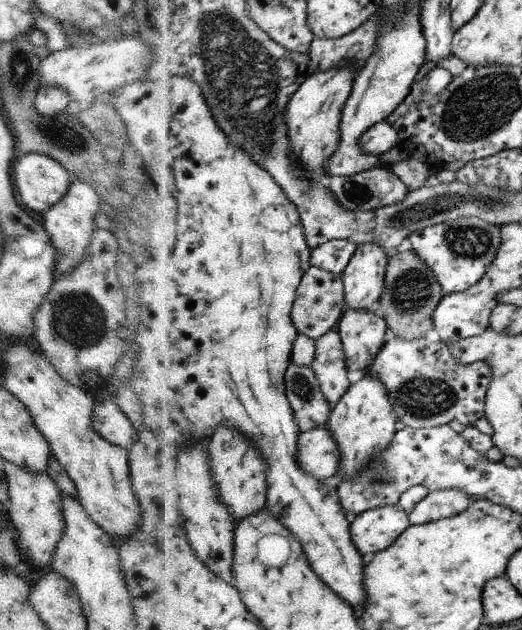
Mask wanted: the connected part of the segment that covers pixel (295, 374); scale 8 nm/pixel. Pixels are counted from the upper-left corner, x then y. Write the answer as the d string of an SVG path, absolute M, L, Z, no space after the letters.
M293 363L287 373L287 396L303 433L329 427L334 408L311 367Z

